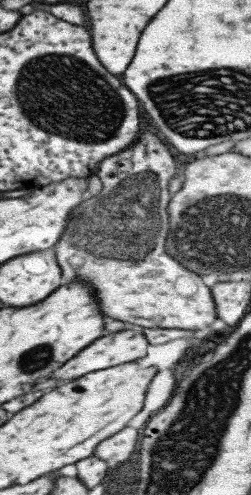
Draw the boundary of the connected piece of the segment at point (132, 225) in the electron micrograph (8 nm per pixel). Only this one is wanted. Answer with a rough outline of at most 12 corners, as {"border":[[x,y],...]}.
{"border":[[140,129],[51,247],[105,317],[213,327],[165,253],[175,161]]}

